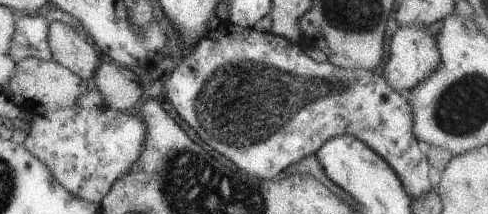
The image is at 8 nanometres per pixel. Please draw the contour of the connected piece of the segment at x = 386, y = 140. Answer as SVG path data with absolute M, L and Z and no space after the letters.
M229 21L219 22L213 29L207 29L205 35L196 41L191 52L177 63L165 81L166 98L171 102L178 115L186 121L187 125L195 131L203 143L207 143L213 151L229 159L239 172L251 176L257 180L275 179L276 175L288 165L298 162L309 154L315 154L317 149L328 139L343 134L349 134L370 147L378 156L381 156L390 168L396 173L402 183L405 193L411 198L418 198L421 194L431 189L431 183L427 178L430 165L426 155L422 155L417 145L417 140L412 132L412 111L404 93L391 89L381 76L375 75L371 70L346 70L331 65L329 62L315 62L305 55L297 43L290 42L287 38L276 36L274 33L256 31L253 28L244 28Z

